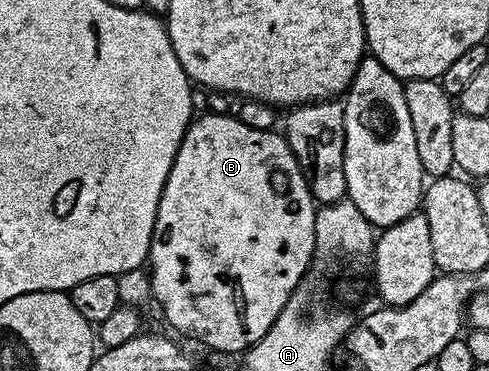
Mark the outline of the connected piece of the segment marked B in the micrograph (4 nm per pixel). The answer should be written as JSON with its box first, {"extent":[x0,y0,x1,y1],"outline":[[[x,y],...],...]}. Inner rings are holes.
{"extent":[148,112,318,354],"outline":[[[212,112],[209,116],[197,115],[188,125],[186,134],[182,138],[182,146],[178,146],[178,154],[174,158],[174,166],[170,166],[170,174],[166,178],[166,186],[162,190],[162,198],[158,202],[158,214],[154,222],[154,234],[152,235],[152,248],[148,251],[150,275],[152,278],[152,296],[154,304],[160,307],[164,320],[173,328],[173,333],[181,332],[216,352],[237,352],[243,354],[249,348],[253,348],[274,326],[274,318],[282,314],[289,298],[301,287],[304,275],[308,268],[313,267],[316,255],[316,235],[314,234],[314,222],[316,221],[316,209],[318,205],[312,199],[312,191],[308,189],[306,178],[290,150],[287,140],[279,131],[266,128],[246,126],[239,115],[223,116],[220,112]]]}

